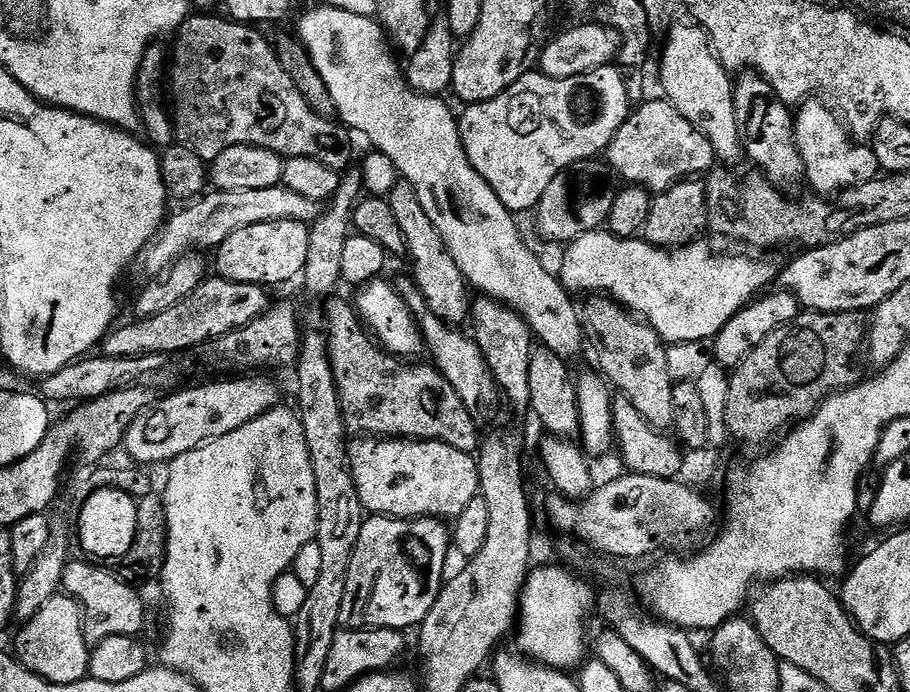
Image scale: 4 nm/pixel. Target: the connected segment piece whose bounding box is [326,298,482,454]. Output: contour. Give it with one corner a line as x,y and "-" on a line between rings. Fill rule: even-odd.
332,298
328,304
328,328
326,327
326,347
328,361
332,363
332,373
336,389
340,395
340,405
344,415
344,425
349,433
363,434
368,438
407,438
410,440
437,440
473,454
479,453
482,443
481,425
466,410
458,390
446,382
446,378
431,363
401,362
397,357
379,347
377,341
366,331
355,307
344,300

